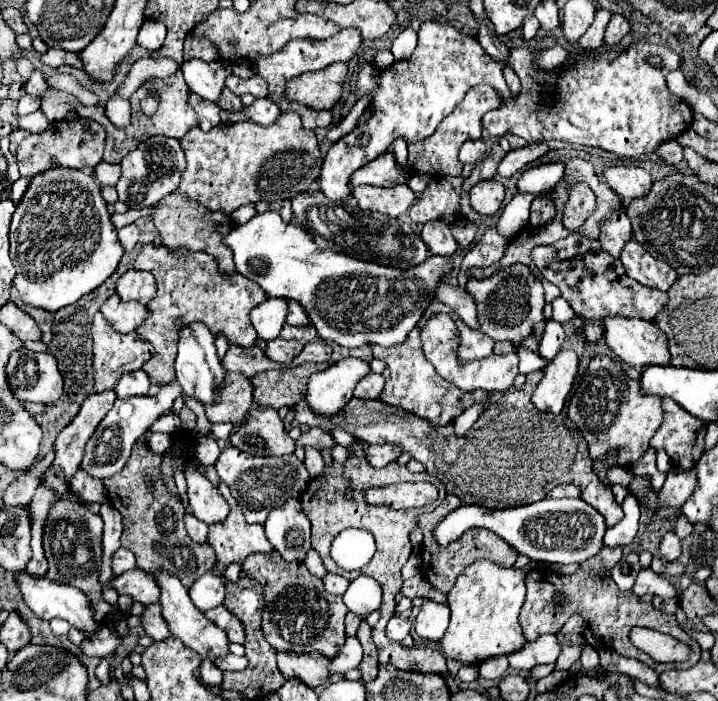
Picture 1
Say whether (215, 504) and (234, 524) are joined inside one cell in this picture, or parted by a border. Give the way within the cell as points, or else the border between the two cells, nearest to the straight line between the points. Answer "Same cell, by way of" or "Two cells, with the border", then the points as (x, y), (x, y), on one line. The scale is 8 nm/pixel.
Two cells, with the border (208, 525), (222, 523), (228, 517), (229, 514), (228, 501), (225, 497), (222, 496), (222, 494), (220, 494), (218, 487)

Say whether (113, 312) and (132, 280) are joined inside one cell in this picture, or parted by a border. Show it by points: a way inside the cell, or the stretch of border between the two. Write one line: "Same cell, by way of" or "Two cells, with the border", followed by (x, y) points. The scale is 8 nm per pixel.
Two cells, with the border (116, 294), (119, 296), (119, 299), (123, 303), (130, 303), (134, 301), (139, 302), (144, 306), (147, 306)

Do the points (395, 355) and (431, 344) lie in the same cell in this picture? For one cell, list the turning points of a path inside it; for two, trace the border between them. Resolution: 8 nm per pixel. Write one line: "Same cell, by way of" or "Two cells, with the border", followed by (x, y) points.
Two cells, with the border (455, 320), (448, 314), (435, 313), (430, 315), (421, 331), (422, 350), (426, 358), (432, 363), (436, 372), (442, 378), (448, 380)

